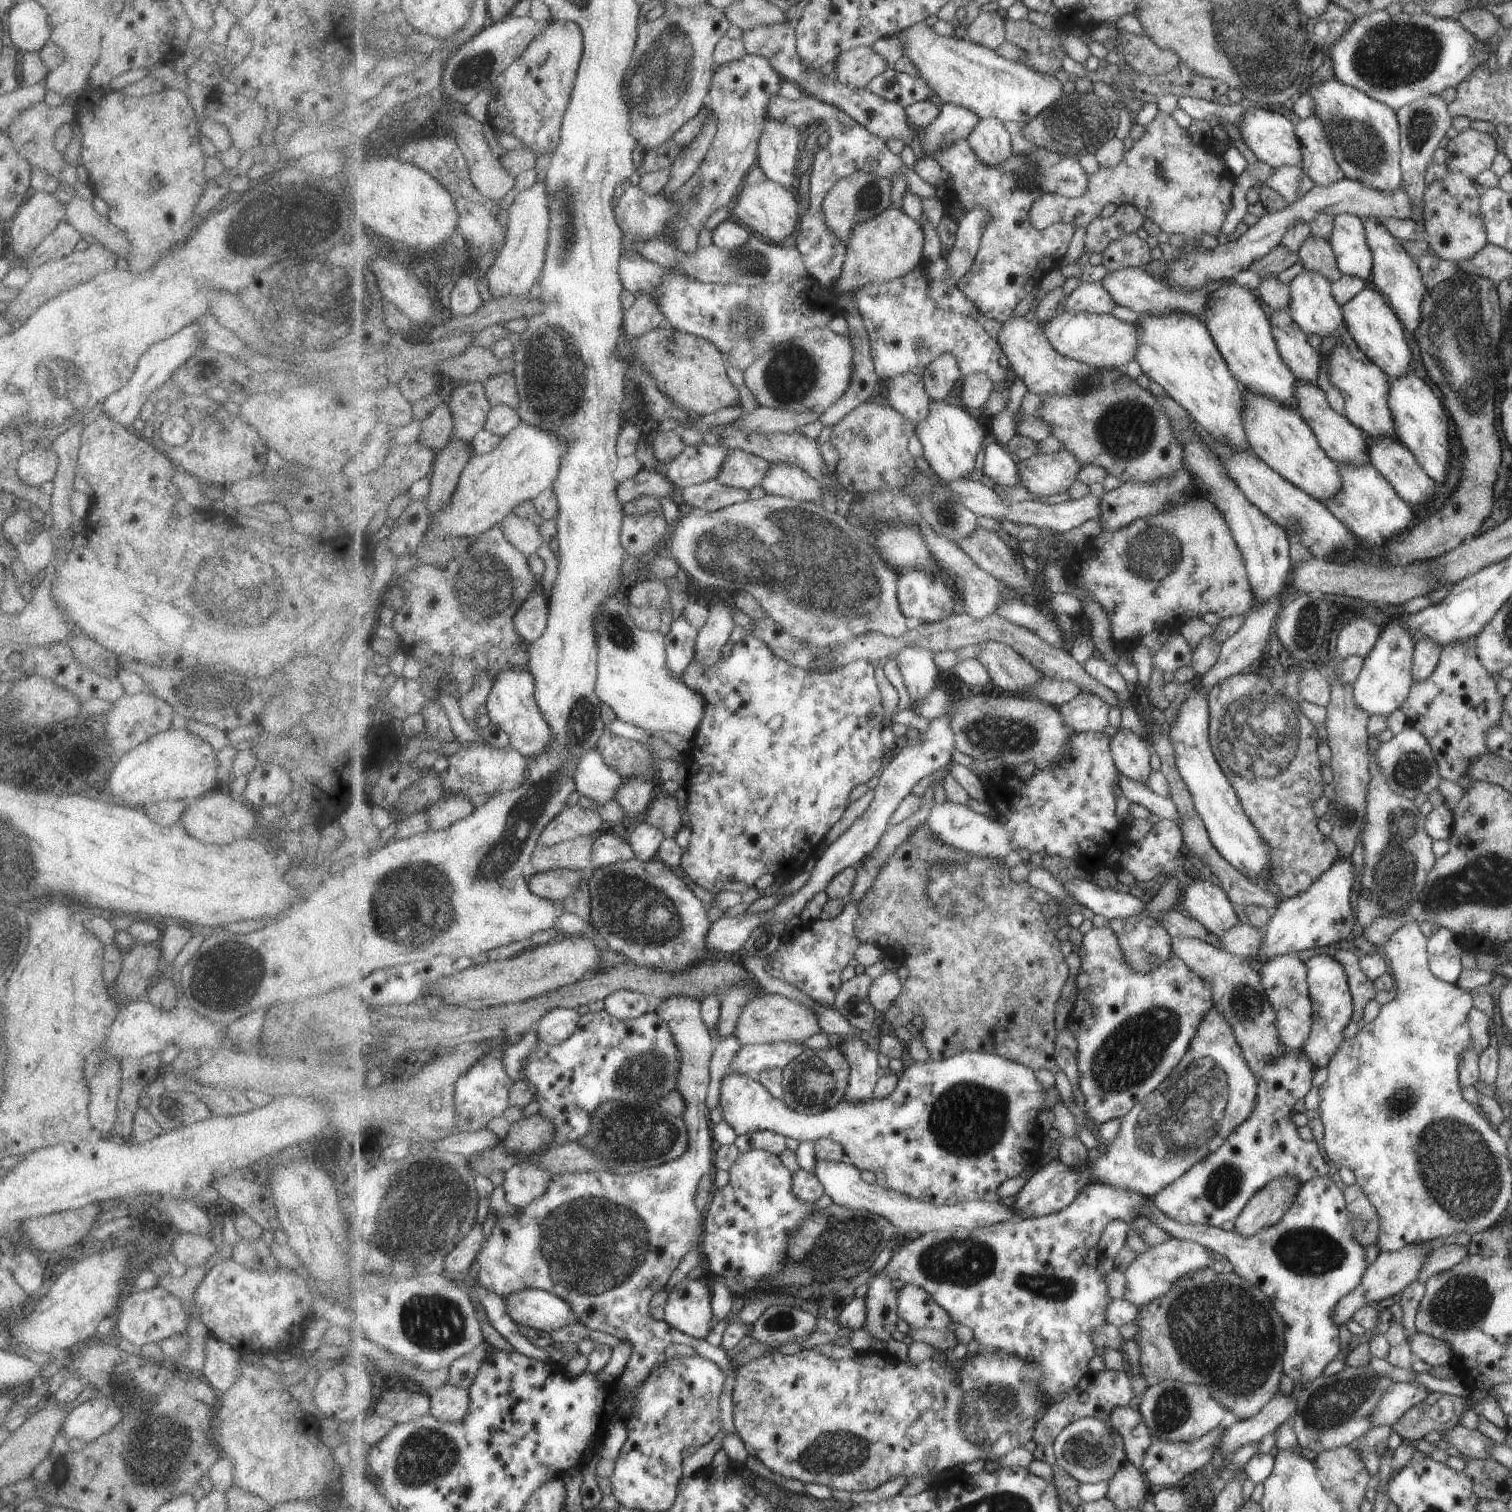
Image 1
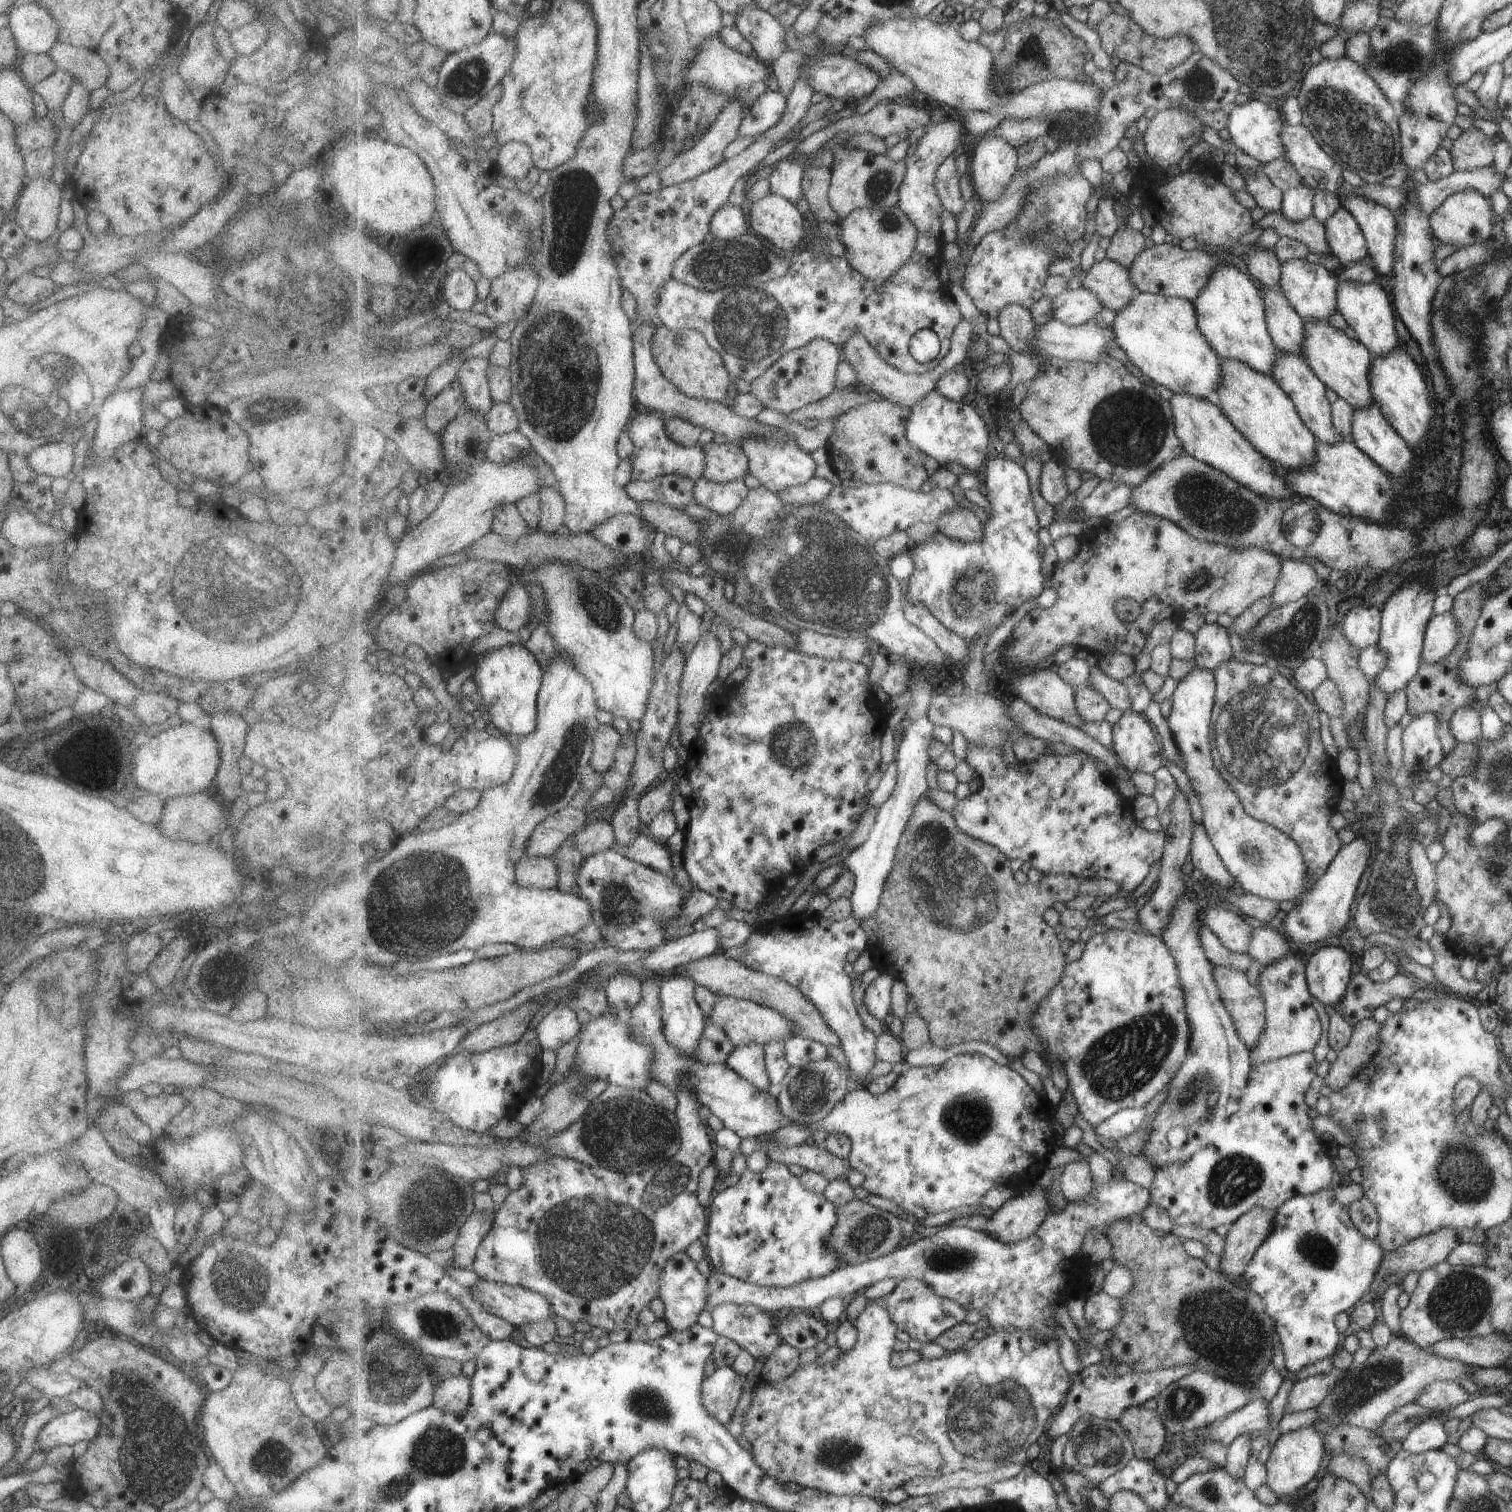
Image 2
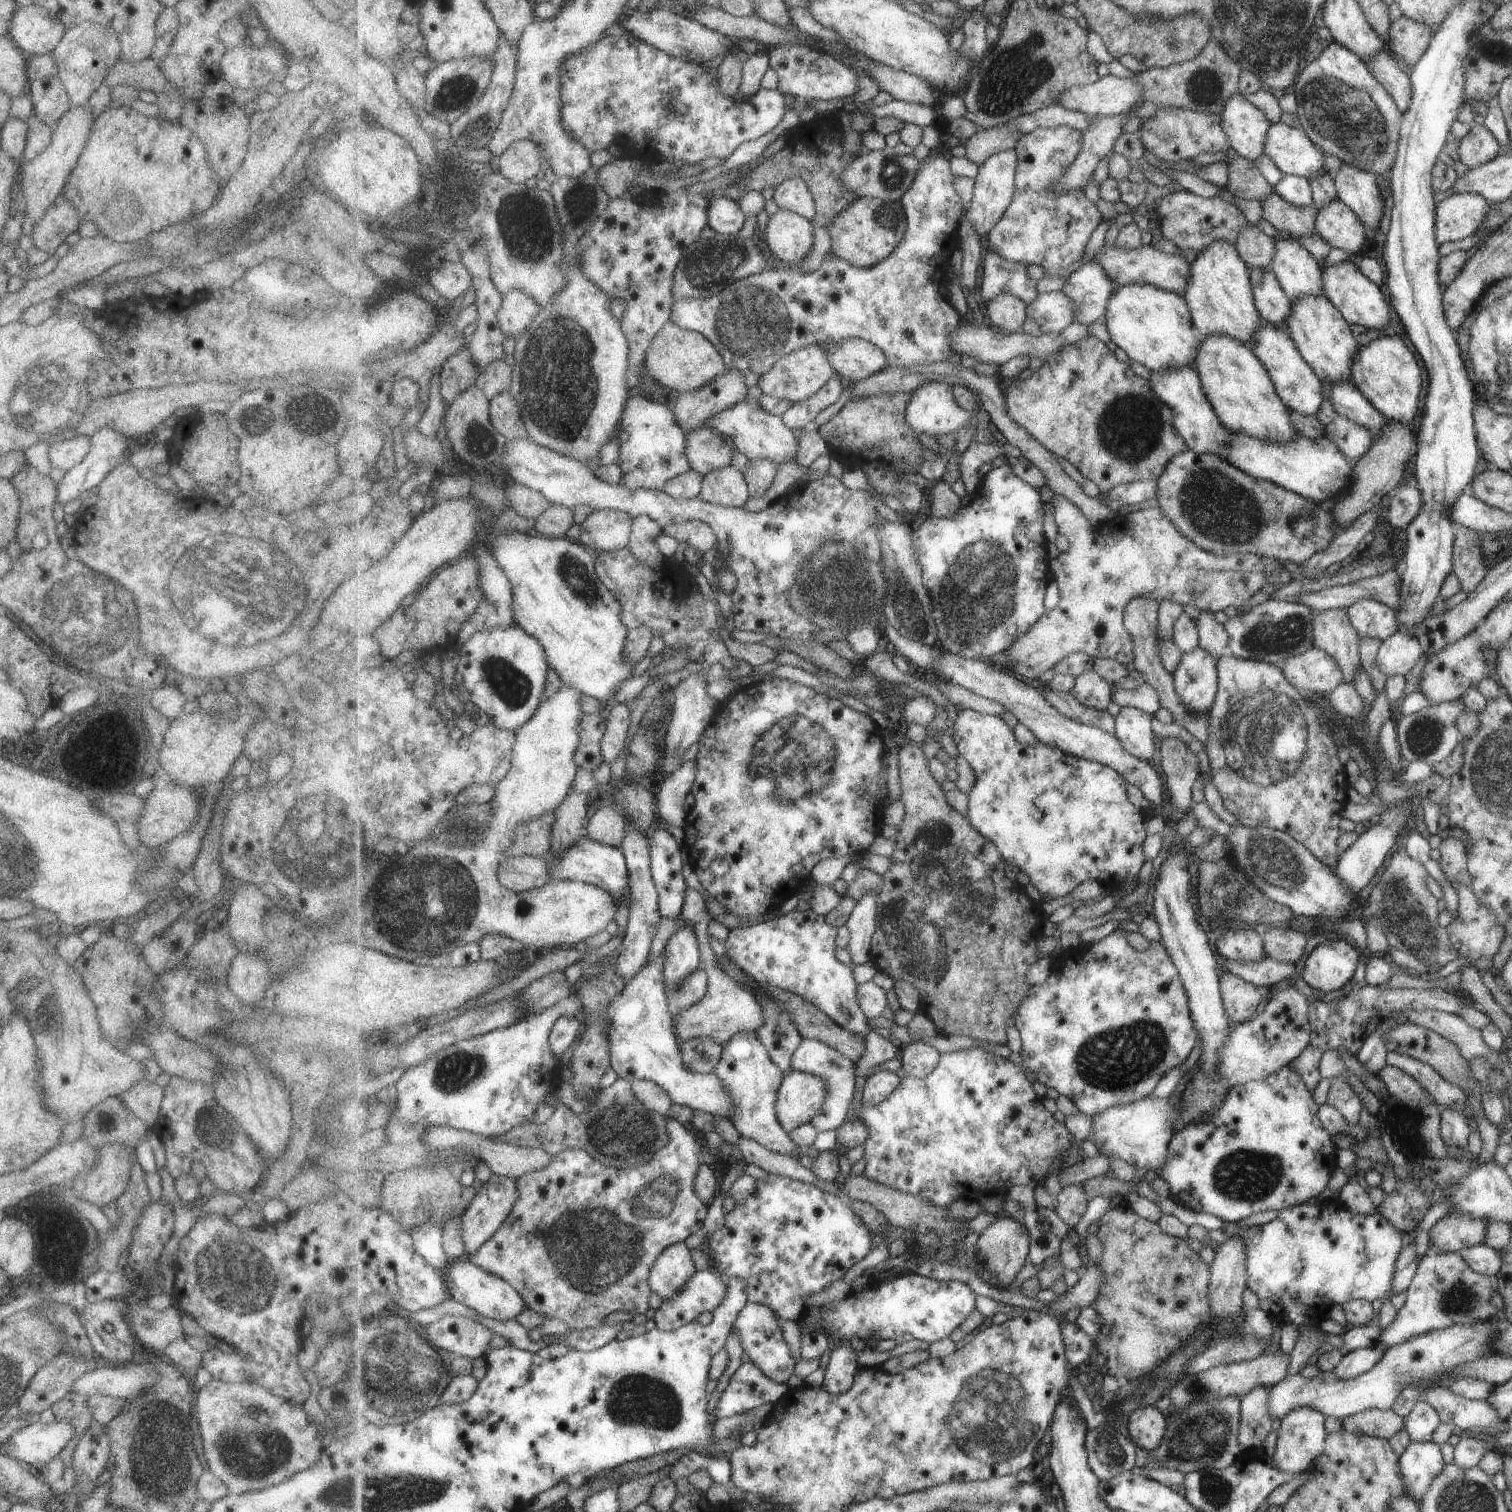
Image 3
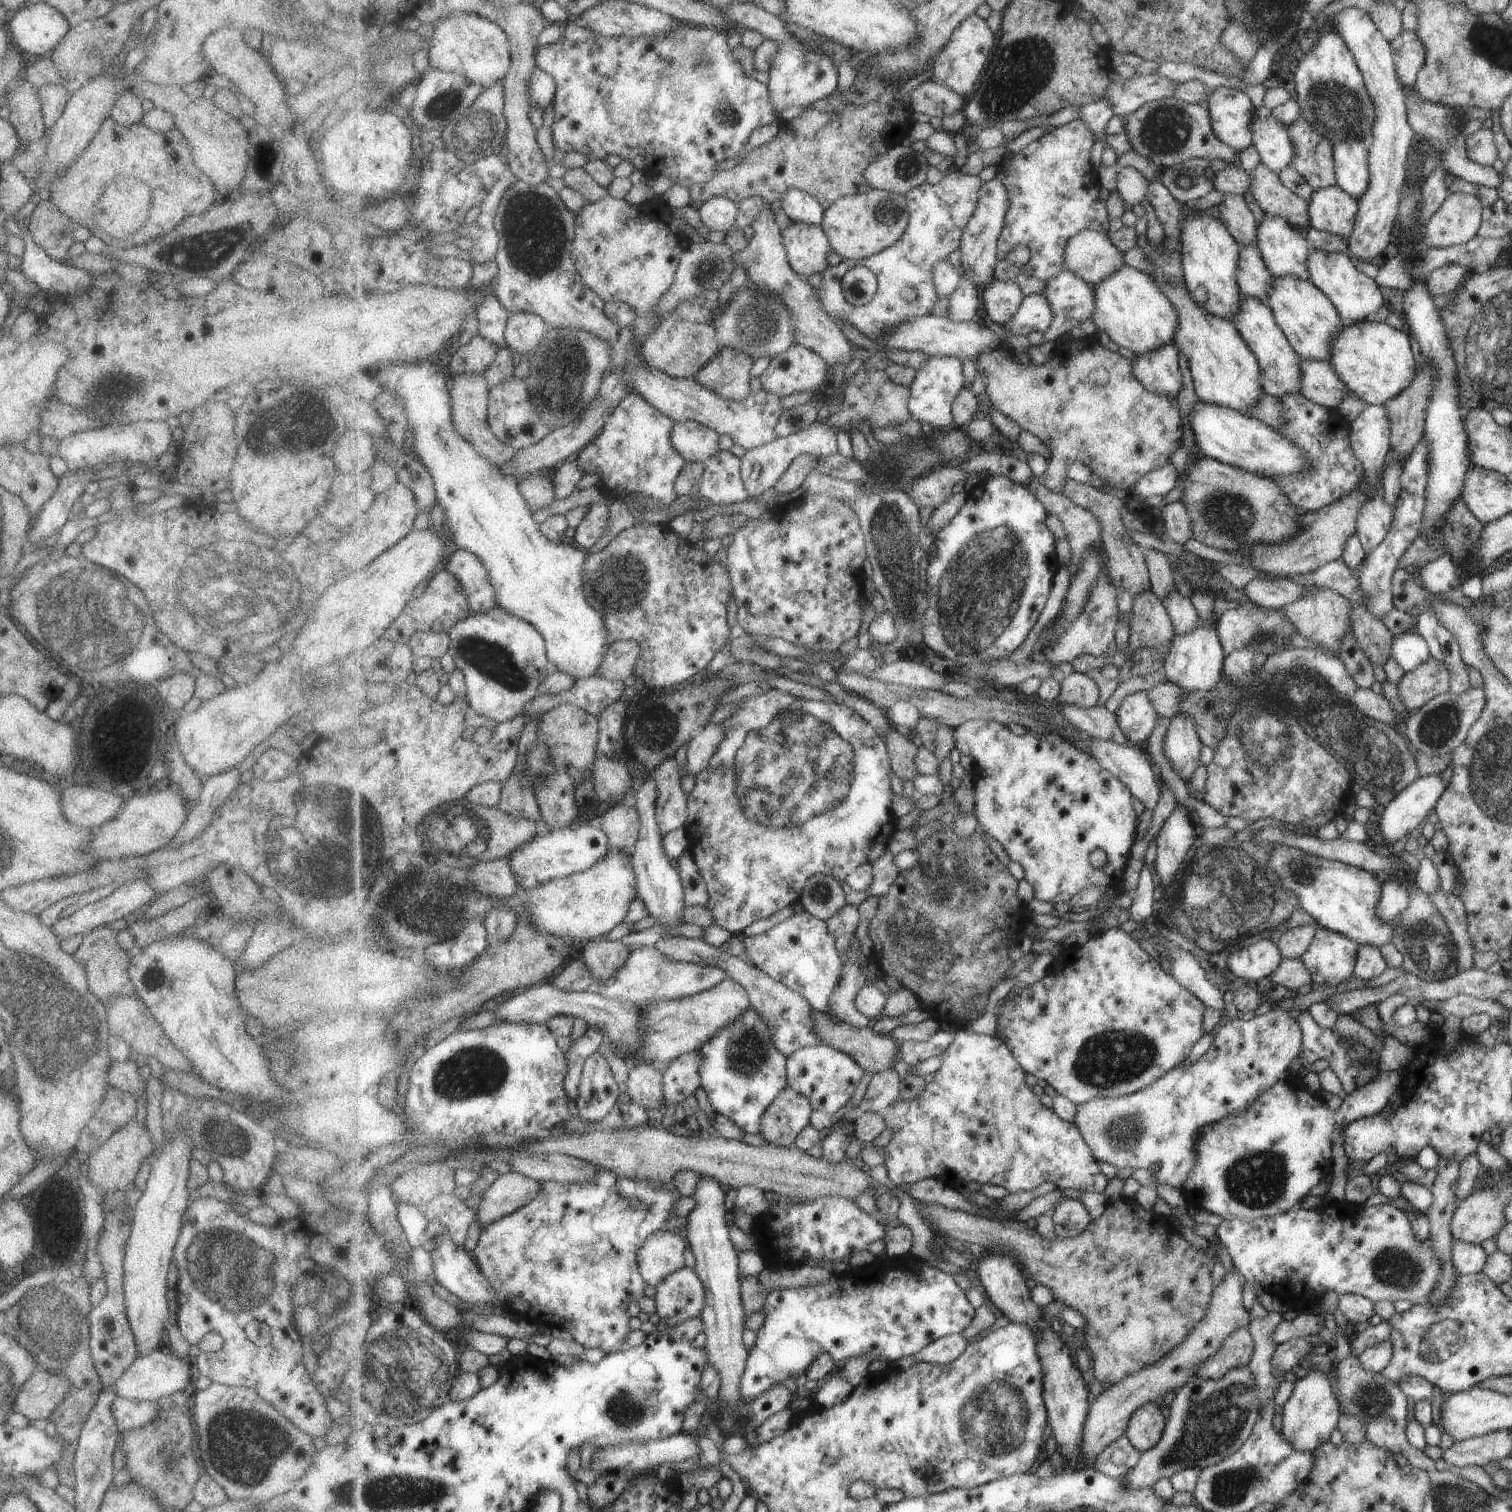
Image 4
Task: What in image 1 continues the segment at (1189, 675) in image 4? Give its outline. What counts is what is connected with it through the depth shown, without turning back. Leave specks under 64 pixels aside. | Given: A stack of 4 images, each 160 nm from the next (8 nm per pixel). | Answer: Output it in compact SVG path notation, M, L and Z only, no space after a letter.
M1194 687L1179 706L1175 723L1171 724L1171 738L1178 770L1193 798L1195 809L1204 821L1215 849L1243 875L1258 885L1272 886L1273 849L1258 832L1256 825L1245 813L1236 789L1218 765L1208 739L1208 697Z

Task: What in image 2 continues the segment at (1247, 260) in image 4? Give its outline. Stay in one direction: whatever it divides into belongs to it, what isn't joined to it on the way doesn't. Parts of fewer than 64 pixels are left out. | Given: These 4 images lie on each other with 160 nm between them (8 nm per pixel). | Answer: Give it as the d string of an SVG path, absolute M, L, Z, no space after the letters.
M1280 286L1264 287L1260 290L1274 344L1282 353L1302 354L1301 346L1306 337L1304 319L1294 310Z

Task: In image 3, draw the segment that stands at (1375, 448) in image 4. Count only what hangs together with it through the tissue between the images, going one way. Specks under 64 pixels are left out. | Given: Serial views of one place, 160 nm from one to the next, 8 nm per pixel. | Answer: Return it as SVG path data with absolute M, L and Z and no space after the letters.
M1341 415L1326 426L1325 436L1332 438L1338 449L1354 461L1362 458L1373 444L1370 432L1364 426L1358 426Z

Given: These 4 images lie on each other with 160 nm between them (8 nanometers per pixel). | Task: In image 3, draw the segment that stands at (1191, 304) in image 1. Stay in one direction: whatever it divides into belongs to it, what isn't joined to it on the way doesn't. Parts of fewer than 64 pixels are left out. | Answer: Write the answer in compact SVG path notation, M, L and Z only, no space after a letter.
M1094 260L1086 263L1066 282L1063 292L1078 304L1077 322L1091 326L1107 318L1110 300L1120 288L1122 286L1110 276L1108 268Z

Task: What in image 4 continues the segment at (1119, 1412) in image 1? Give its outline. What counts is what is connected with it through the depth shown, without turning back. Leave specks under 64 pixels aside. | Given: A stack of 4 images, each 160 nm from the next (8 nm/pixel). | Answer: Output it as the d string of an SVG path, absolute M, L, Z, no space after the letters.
M1148 1403L1134 1413L1127 1435L1138 1450L1149 1451L1160 1442L1165 1432L1165 1424L1160 1406Z

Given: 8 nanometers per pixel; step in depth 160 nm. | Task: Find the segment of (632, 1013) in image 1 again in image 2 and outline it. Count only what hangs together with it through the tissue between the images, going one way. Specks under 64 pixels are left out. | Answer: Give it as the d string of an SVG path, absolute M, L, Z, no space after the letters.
M630 971L618 973L608 984L609 1000L625 1014L643 999L643 982Z

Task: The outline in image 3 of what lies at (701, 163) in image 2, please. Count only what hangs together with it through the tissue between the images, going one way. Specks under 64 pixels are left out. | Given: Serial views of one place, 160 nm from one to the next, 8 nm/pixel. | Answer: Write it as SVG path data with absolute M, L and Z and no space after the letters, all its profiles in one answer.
M769 50L757 52L746 57L744 67L744 80L739 99L749 99L763 89L763 80L771 66L771 53Z

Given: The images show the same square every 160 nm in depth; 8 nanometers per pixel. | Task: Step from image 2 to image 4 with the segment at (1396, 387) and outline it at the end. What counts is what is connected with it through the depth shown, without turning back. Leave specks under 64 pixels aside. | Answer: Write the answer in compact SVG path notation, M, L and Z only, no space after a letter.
M1386 322L1346 323L1346 330L1334 340L1330 364L1336 376L1348 386L1352 394L1368 405L1382 406L1400 396L1416 379L1416 362L1408 336L1394 330Z

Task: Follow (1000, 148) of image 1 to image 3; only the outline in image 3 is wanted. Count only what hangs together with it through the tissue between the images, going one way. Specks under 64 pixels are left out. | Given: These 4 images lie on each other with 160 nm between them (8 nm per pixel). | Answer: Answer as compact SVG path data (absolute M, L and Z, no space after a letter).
M1010 148L988 158L987 162L979 166L979 172L975 178L975 197L968 207L967 214L981 236L989 236L1006 216L1010 204L1014 203L1014 196L1017 195L1017 173L1020 160L1017 148Z

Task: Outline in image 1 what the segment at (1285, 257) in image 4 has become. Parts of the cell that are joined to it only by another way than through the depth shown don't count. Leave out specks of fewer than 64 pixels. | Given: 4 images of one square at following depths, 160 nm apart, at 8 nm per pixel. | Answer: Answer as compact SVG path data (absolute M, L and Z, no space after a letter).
M1304 269L1289 283L1290 304L1287 310L1294 322L1308 334L1318 334L1325 337L1341 333L1345 326L1345 317L1341 305L1333 295L1333 283L1319 272Z

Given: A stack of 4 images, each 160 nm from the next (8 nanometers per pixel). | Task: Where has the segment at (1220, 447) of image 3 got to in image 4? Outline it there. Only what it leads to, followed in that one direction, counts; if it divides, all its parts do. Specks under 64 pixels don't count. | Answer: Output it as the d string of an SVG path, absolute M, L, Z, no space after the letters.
M1170 343L1158 348L1158 352L1137 356L1133 362L1134 373L1150 392L1156 392L1158 396L1177 396L1182 389L1184 375L1179 367L1178 353L1176 345Z

